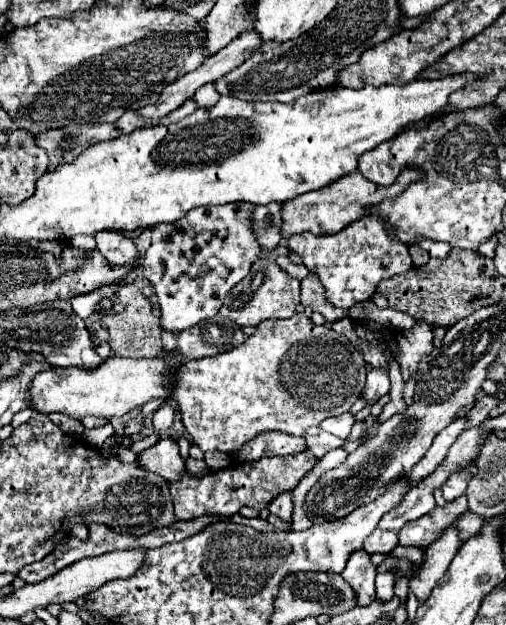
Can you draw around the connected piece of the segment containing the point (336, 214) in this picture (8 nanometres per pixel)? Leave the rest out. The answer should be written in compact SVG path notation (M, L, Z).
M406 167L394 185L390 187L380 187L376 183L370 183L362 177L362 173L348 173L346 177L340 177L338 181L326 185L326 189L314 189L314 193L304 193L302 197L294 197L290 201L282 203L282 227L280 227L280 235L282 237L290 237L294 233L304 233L310 231L314 235L330 235L330 233L338 233L340 229L344 229L346 225L350 225L352 221L360 219L366 215L366 207L368 205L376 205L382 203L388 197L396 197L400 195L406 185L418 181L424 173L418 171L416 167Z

